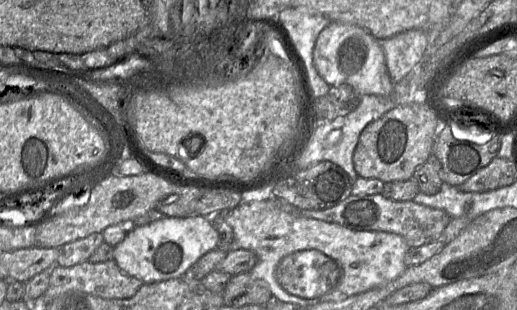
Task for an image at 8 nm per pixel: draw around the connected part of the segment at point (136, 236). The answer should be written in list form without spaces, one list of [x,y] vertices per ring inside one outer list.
[[[192,214],[186,217],[164,217],[144,226],[134,228],[125,239],[113,247],[113,261],[127,275],[137,278],[144,284],[179,278],[207,252],[218,246],[218,233],[210,217]]]

